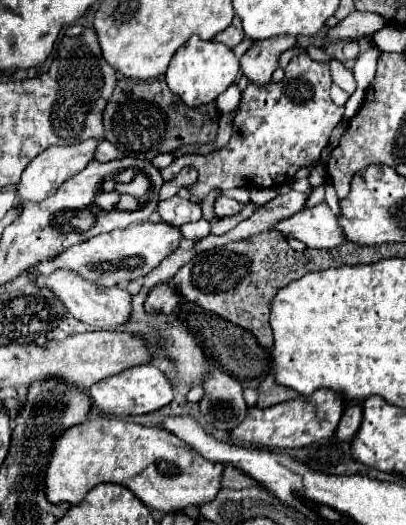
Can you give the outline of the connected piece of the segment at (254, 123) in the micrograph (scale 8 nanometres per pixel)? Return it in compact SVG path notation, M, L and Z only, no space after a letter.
M298 54L290 60L290 64L286 66L286 76L280 82L268 82L268 86L252 86L252 82L248 84L248 88L242 92L242 102L234 114L234 132L230 142L212 152L212 154L184 154L180 158L174 158L174 162L166 168L160 170L160 176L164 178L164 182L170 182L176 178L176 174L184 168L184 166L194 166L200 176L198 182L188 186L190 194L196 196L198 200L204 200L208 196L208 192L220 188L242 188L242 186L256 186L256 188L274 188L280 184L286 184L288 180L294 178L294 174L302 168L312 164L314 160L320 158L320 152L326 148L330 132L334 130L334 126L344 118L344 108L336 106L330 98L330 86L332 86L332 76L328 70L328 64L320 64L316 60L312 60L308 54Z

